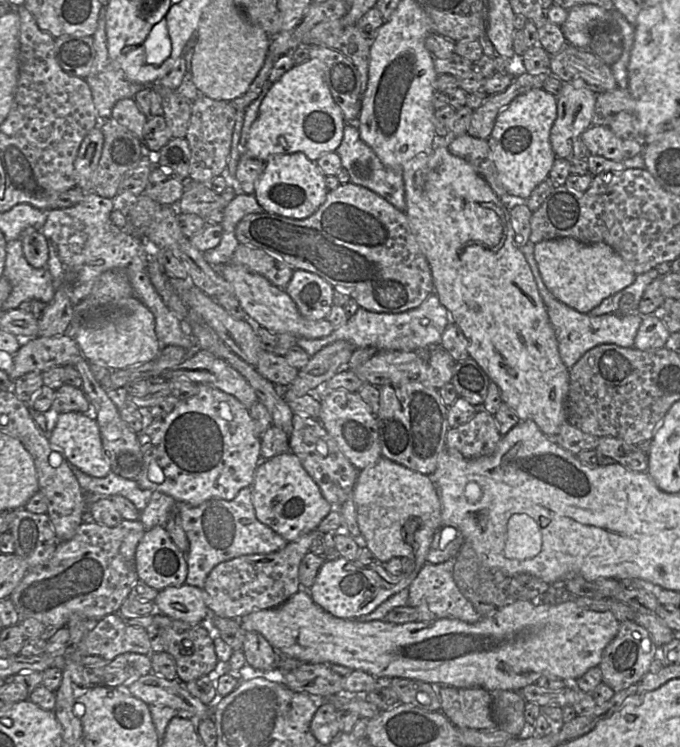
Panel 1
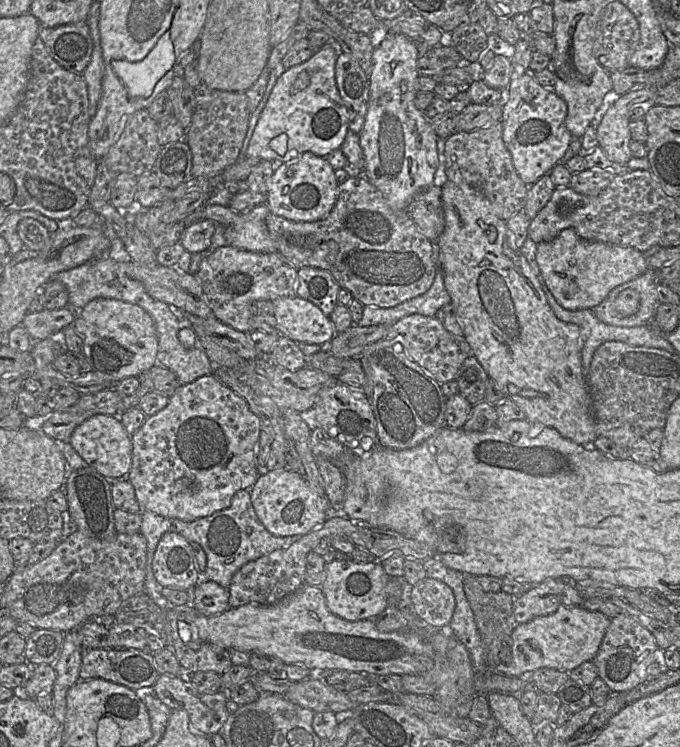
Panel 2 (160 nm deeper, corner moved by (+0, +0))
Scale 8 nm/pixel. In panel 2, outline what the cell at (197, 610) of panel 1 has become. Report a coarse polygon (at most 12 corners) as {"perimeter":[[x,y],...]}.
{"perimeter":[[201,579],[190,605],[204,616],[230,608],[229,592]]}

